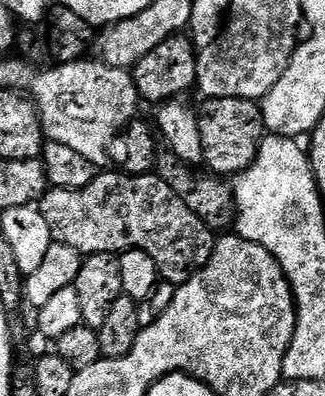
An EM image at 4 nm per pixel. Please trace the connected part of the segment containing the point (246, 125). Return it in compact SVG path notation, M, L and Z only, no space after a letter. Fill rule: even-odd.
M237 97L209 98L202 104L202 108L199 108L197 113L204 167L210 173L225 178L243 173L256 158L260 140L265 136L266 126L263 122L262 107L254 99Z

